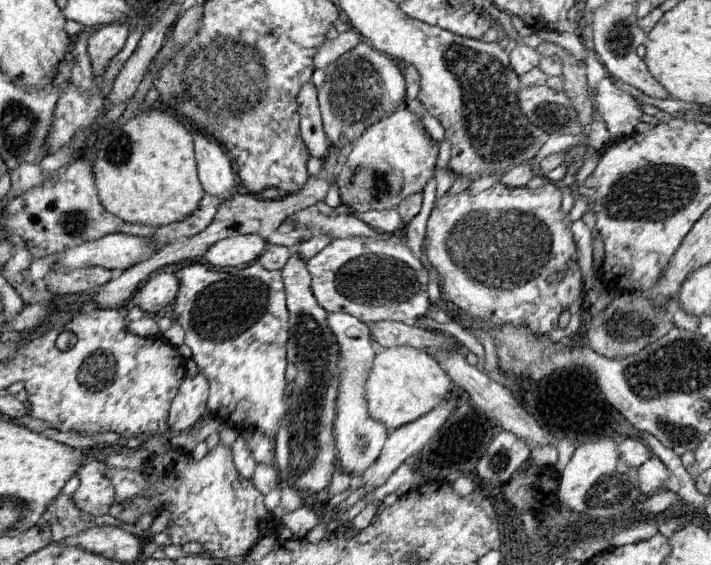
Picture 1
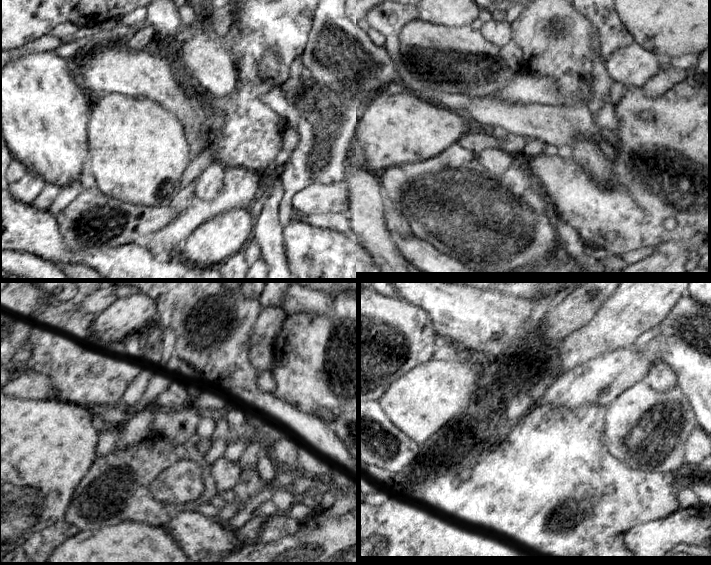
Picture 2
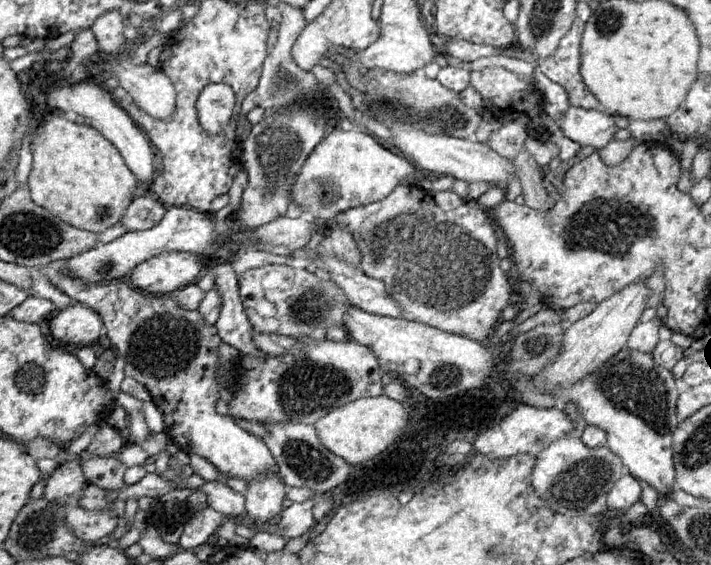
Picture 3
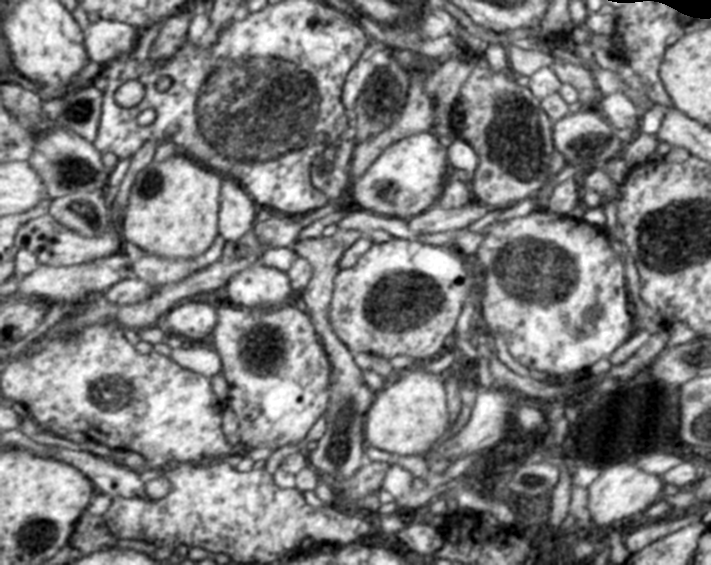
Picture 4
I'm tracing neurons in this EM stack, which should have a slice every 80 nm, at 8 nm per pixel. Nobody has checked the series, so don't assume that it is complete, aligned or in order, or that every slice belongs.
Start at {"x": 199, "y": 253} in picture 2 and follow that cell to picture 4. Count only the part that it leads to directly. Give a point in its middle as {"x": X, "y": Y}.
{"x": 262, "y": 287}

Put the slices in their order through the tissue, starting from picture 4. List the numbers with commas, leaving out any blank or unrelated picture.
4, 1, 3, 2

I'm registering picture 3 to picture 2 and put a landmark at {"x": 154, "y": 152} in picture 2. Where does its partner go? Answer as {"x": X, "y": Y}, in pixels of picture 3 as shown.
{"x": 93, "y": 173}

